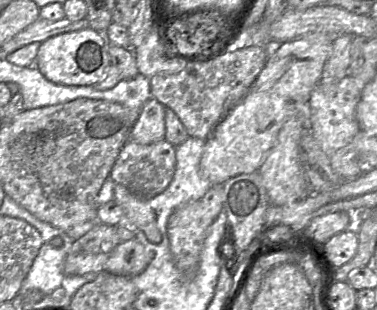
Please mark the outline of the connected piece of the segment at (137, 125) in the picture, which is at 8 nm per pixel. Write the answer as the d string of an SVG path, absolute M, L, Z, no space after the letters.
M154 97L148 99L132 127L130 140L149 145L165 139L165 109Z

